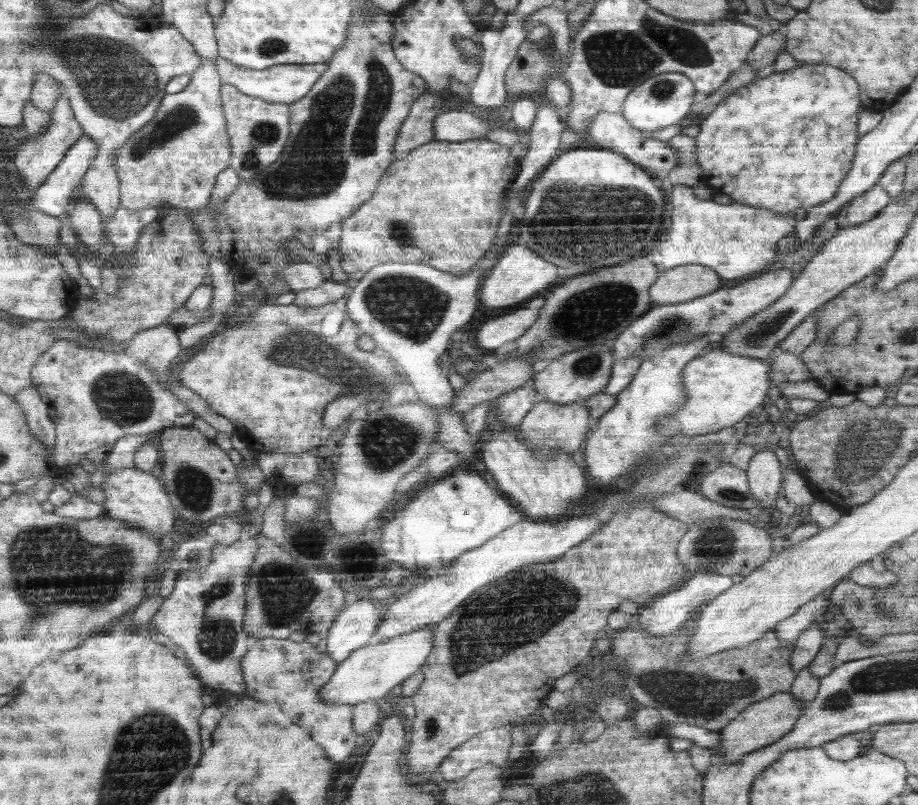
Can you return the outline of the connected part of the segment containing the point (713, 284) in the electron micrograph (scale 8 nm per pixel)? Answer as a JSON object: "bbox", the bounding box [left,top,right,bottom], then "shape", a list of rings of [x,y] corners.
{"bbox":[649,265,720,306],"shape":[[[686,265],[661,272],[649,290],[653,306],[674,306],[710,295],[720,289],[718,276],[713,269],[703,265]]]}

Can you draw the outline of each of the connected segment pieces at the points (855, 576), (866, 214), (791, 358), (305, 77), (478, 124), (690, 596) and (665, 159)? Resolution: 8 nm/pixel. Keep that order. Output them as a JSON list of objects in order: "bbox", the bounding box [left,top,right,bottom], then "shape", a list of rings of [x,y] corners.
[{"bbox":[848,556,898,590],"shape":[[[876,556],[868,562],[862,562],[860,566],[850,571],[848,578],[854,580],[860,586],[876,588],[876,590],[888,590],[898,582],[898,575],[886,569],[881,556]]]},{"bbox":[846,182,891,226],"shape":[[[879,182],[862,197],[852,200],[846,222],[849,226],[857,226],[873,220],[886,206],[891,204],[891,199]]]},{"bbox":[769,353,812,384],"shape":[[[781,353],[769,357],[770,359],[770,384],[780,382],[812,381],[808,366],[802,362],[800,353]]]},{"bbox":[218,53,327,104],"shape":[[[226,53],[218,58],[218,68],[224,84],[230,83],[238,86],[238,90],[248,96],[264,98],[270,102],[292,104],[299,101],[314,86],[320,75],[326,70],[327,63],[316,64],[283,64],[276,65],[266,70],[250,70],[250,68],[240,68],[230,62]]]},{"bbox":[433,107,492,142],"shape":[[[451,107],[434,120],[433,140],[462,142],[484,139],[490,130],[492,125],[480,114]]]},{"bbox":[638,570,732,635],"shape":[[[696,570],[692,572],[690,580],[682,584],[682,588],[674,588],[672,592],[666,592],[662,598],[654,600],[651,605],[641,607],[638,612],[639,627],[644,627],[648,635],[667,635],[678,631],[678,627],[686,621],[697,616],[699,611],[710,602],[722,595],[732,587],[732,577],[720,576],[716,572],[706,572],[706,570]]]},{"bbox":[587,112,680,178],"shape":[[[598,112],[588,128],[587,137],[594,138],[594,142],[600,148],[610,148],[614,152],[622,152],[622,156],[626,156],[628,160],[634,160],[634,164],[646,168],[646,172],[660,176],[660,178],[666,177],[670,170],[674,170],[680,164],[678,151],[672,148],[670,141],[652,138],[648,132],[632,127],[624,118],[622,112]]]}]

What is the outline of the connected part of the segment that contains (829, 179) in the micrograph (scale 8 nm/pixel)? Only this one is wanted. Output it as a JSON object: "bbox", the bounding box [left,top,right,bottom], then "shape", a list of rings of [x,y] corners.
{"bbox":[695,64,861,212],"shape":[[[806,64],[792,68],[788,72],[773,72],[765,78],[754,80],[752,84],[732,92],[728,98],[717,104],[716,108],[702,120],[699,134],[696,136],[695,155],[698,165],[702,167],[701,181],[708,187],[715,190],[720,195],[728,195],[736,204],[748,204],[755,208],[766,208],[773,212],[790,212],[790,210],[809,210],[812,206],[819,206],[822,202],[827,202],[838,194],[838,187],[842,184],[842,179],[846,178],[846,173],[853,166],[853,160],[857,154],[857,142],[861,138],[858,133],[858,110],[860,110],[860,100],[858,100],[858,86],[856,80],[850,73],[844,72],[840,68],[830,66],[830,64]]]}

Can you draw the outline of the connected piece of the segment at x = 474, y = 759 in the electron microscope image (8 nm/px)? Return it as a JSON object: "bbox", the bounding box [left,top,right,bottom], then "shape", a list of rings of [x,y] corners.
{"bbox":[440,726,512,780],"shape":[[[506,726],[480,732],[450,753],[450,760],[443,761],[446,764],[442,764],[440,772],[446,780],[460,780],[486,764],[506,766],[510,746],[512,738]]]}

